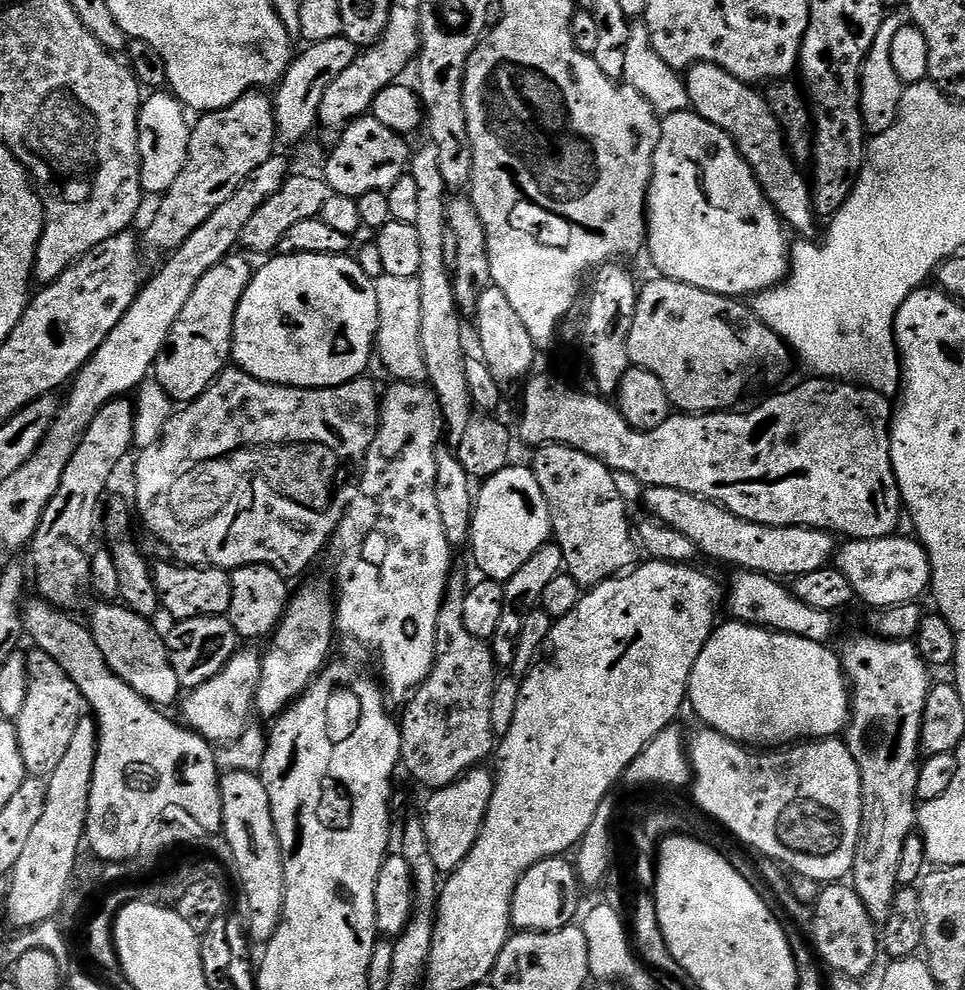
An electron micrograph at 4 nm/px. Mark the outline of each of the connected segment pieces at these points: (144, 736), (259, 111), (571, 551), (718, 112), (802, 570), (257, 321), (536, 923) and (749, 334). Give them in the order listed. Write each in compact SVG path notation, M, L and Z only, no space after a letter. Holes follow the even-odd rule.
M43 598L29 599L23 605L24 630L32 644L42 649L66 674L70 674L70 682L78 686L84 695L84 703L90 709L96 721L98 735L98 758L94 762L94 778L90 786L90 802L88 803L88 827L86 829L86 844L90 847L91 855L100 860L113 864L128 864L140 862L143 838L150 824L165 813L165 809L175 806L176 809L186 810L208 833L219 833L222 821L218 811L221 773L215 766L214 748L204 737L192 731L181 723L175 724L168 716L163 716L161 709L152 704L130 687L102 658L102 650L98 650L98 642L94 642L91 627L87 623L79 624L71 620L67 611L61 610L55 604L49 604ZM128 772L136 772L140 780L140 788L128 781Z
M267 91L247 92L238 102L217 112L206 112L191 125L190 146L186 166L178 174L178 182L159 197L156 217L144 232L144 240L163 254L171 254L180 248L234 190L241 188L258 166L274 155L276 134L276 110L274 100Z
M550 444L535 453L536 461L530 464L532 473L542 486L542 494L548 503L552 519L552 536L554 543L562 550L562 558L567 575L580 584L581 589L597 588L611 576L619 576L625 570L636 567L638 557L638 540L634 535L634 524L628 521L628 504L620 497L621 485L614 482L612 469L598 458L582 450L574 450L565 444Z
M694 64L686 72L686 83L688 85L688 103L691 111L698 113L706 122L718 126L734 142L736 149L742 154L742 158L752 167L752 173L756 175L756 181L760 189L770 202L770 206L780 215L781 221L789 229L797 232L797 237L812 238L816 232L818 217L816 209L812 207L812 189L809 181L800 177L797 161L793 160L784 139L784 131L780 128L778 118L770 114L770 106L764 101L763 95L753 85L743 84L734 74L722 70L713 64Z
M666 486L648 488L645 493L644 504L651 519L686 534L686 538L694 542L697 553L704 555L705 552L712 560L733 564L736 570L757 572L773 578L795 578L829 567L838 551L837 537L821 528L766 526L750 522L726 511L714 500L703 500L700 496L670 490Z
M276 254L271 257L269 264L255 269L251 282L246 286L242 298L238 302L238 310L234 318L232 331L231 359L236 360L235 367L241 372L258 378L264 384L284 384L287 388L333 388L342 386L351 380L361 379L368 368L368 359L373 359L376 342L376 327L378 326L378 294L376 293L375 279L351 255L331 256L330 254L298 254L285 256Z
M552 856L530 866L514 890L512 928L522 932L553 932L569 927L575 921L572 919L576 911L577 916L581 911L580 892L582 885L571 859Z
M655 278L639 289L636 297L634 326L630 326L628 358L637 368L658 374L658 382L666 386L668 401L673 409L684 414L703 414L732 410L737 407L740 395L748 383L769 364L780 368L790 357L787 343L770 331L747 303L731 296L719 296L677 280Z

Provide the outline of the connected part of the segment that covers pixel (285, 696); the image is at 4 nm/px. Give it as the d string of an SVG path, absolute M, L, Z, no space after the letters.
M310 582L293 593L285 616L271 637L272 646L261 657L254 701L257 717L261 716L267 722L275 721L276 717L287 712L289 706L299 700L303 692L312 687L329 661L332 638L336 636L335 624L335 597L329 585L315 586Z

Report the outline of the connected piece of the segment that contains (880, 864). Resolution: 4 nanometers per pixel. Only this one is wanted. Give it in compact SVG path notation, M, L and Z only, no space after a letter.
M875 634L868 636L852 636L844 644L844 649L839 649L840 663L844 666L844 675L850 685L850 715L846 729L846 743L854 762L858 762L858 770L862 778L862 826L858 846L854 854L854 866L850 873L850 887L856 891L858 898L862 898L862 906L866 906L866 914L877 926L883 926L890 918L890 910L894 906L896 889L898 887L898 862L902 862L902 846L906 846L906 838L914 834L918 824L918 801L916 798L916 787L918 786L918 774L922 763L920 751L920 735L922 734L922 710L926 710L926 698L930 687L930 669L925 660L920 656L912 640L885 640Z

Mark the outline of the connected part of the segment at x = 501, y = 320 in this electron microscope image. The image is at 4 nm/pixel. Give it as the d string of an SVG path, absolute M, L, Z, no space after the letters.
M495 286L485 288L476 303L474 319L476 332L480 335L480 348L484 351L482 359L492 371L492 375L500 382L520 379L523 381L533 371L531 368L536 364L538 349L534 338L530 338L522 318L518 318L514 306L510 306L510 298L506 298L506 294L502 294L500 288Z

